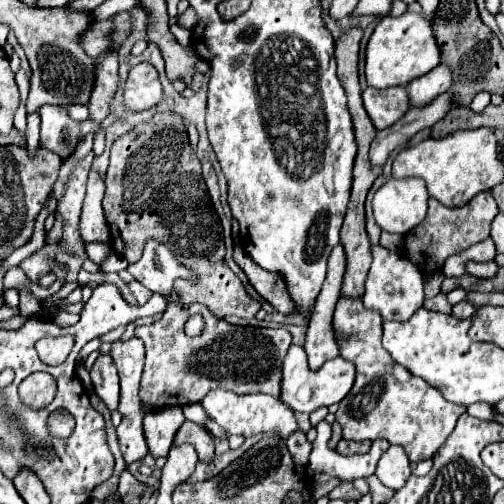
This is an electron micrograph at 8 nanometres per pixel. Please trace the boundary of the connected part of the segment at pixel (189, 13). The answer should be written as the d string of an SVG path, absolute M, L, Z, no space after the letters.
M188 7L182 15L178 15L178 25L184 29L192 29L196 25L196 11L192 7Z

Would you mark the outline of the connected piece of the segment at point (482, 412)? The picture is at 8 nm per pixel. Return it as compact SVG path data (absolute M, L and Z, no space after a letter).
M472 403L472 405L466 407L466 413L474 415L474 417L480 417L480 419L494 419L492 417L492 407L488 403Z

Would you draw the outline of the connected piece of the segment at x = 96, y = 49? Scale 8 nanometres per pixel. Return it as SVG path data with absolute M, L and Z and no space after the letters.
M100 21L100 23L92 23L78 39L80 47L84 49L84 53L88 57L96 57L102 51L108 51L112 47L108 33L112 31L112 21Z

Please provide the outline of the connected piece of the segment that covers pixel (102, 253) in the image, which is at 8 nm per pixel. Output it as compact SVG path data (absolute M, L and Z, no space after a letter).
M83 241L83 245L88 258L98 265L100 265L105 260L110 250L109 244L101 242L87 243Z

